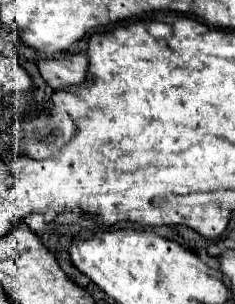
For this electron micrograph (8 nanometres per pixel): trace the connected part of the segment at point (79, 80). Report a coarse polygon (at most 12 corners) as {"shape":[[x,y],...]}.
{"shape":[[80,54],[46,58],[38,70],[62,90],[84,84],[88,60]]}

